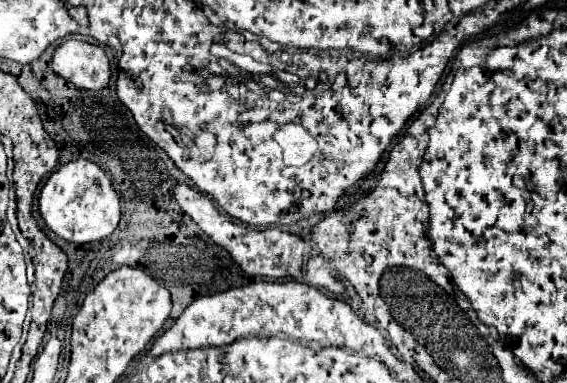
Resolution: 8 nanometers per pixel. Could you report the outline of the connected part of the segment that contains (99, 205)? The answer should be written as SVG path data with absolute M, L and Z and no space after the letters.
M71 160L55 170L39 194L39 212L47 228L67 242L87 244L107 238L121 220L121 202L105 172L91 160Z

